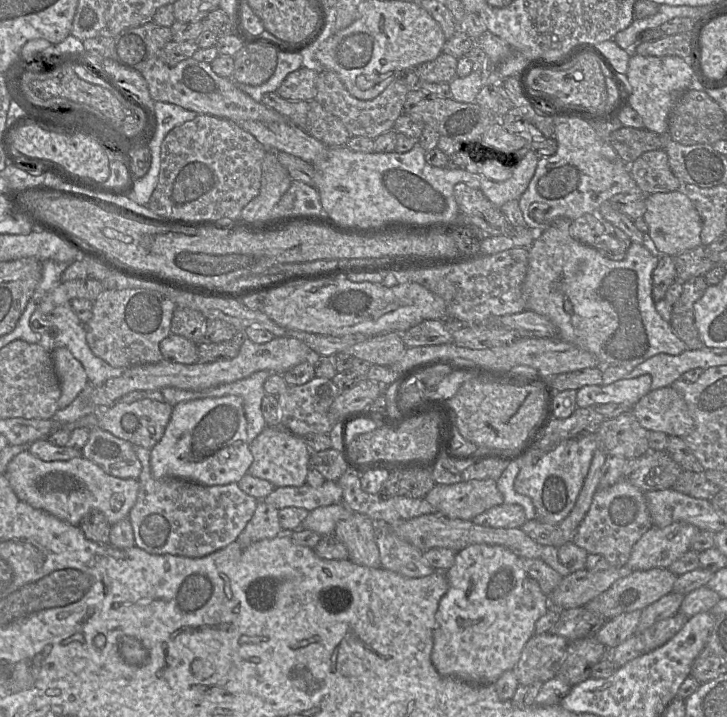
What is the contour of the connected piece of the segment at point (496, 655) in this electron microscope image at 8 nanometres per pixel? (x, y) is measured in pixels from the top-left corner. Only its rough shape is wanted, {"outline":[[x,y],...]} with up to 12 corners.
{"outline":[[500,545],[457,552],[432,664],[494,684],[548,596]]}

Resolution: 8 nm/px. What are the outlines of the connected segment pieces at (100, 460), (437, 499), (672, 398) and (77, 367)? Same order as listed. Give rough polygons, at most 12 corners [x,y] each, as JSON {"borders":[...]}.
{"borders":[[[99,427],[84,458],[117,478],[138,479],[133,445]],[[493,479],[435,484],[436,513],[472,520],[504,503]],[[671,386],[651,390],[633,407],[640,425],[686,437],[694,421]],[[68,348],[51,356],[64,409],[87,386],[80,361]]]}

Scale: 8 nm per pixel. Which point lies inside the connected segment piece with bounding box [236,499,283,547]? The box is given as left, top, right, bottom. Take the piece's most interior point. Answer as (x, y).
(264, 524)

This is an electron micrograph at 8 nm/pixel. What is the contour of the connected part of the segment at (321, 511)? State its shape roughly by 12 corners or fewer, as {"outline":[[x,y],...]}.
{"outline":[[343,501],[309,512],[298,529],[334,534],[353,514]]}

